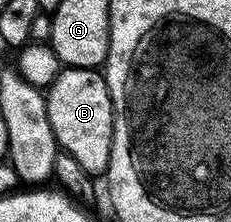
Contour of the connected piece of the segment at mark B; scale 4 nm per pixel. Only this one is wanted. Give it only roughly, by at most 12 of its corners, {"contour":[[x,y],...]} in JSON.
{"contour":[[98,69],[46,91],[60,151],[90,176],[111,159],[115,113]]}

